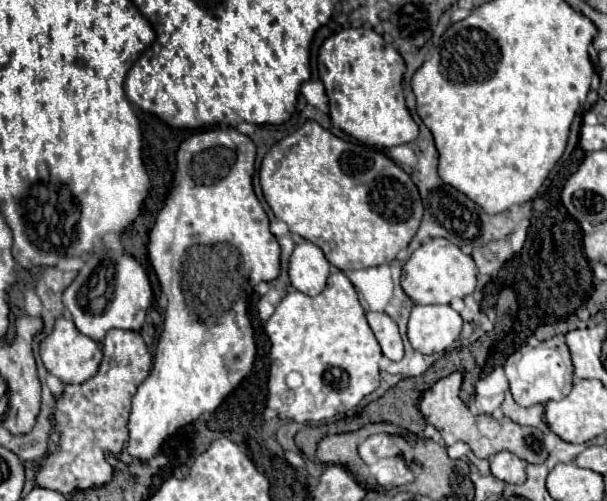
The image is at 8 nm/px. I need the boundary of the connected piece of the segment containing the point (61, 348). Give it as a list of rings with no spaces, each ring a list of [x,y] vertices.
[[[58,317],[52,333],[40,341],[40,357],[42,357],[44,367],[50,373],[54,373],[62,383],[84,383],[86,379],[90,379],[96,373],[96,369],[102,361],[102,345],[98,341],[82,335],[70,319]]]

